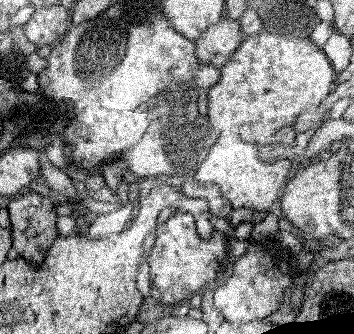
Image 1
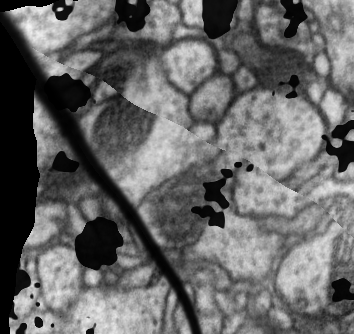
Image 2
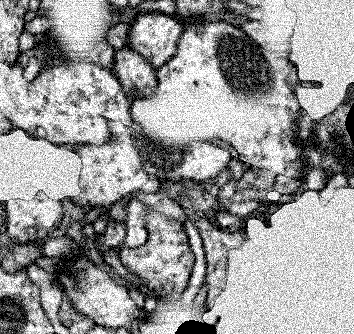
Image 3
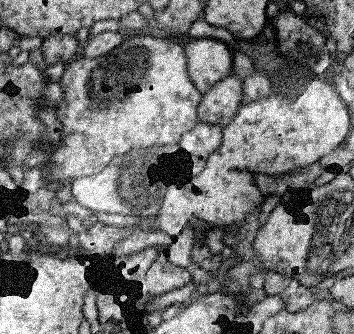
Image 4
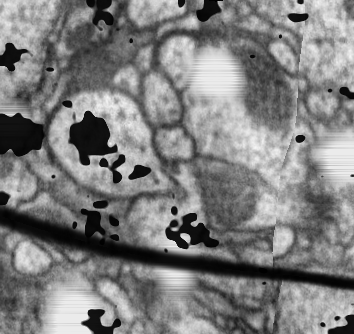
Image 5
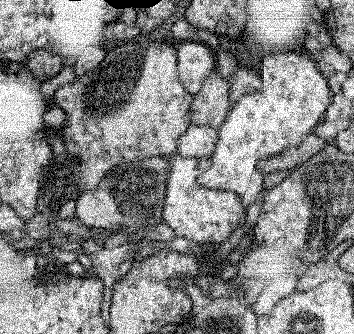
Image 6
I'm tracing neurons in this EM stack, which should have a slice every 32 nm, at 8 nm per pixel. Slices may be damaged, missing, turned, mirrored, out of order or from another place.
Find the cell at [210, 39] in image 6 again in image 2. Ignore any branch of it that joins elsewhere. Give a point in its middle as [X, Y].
[180, 32]

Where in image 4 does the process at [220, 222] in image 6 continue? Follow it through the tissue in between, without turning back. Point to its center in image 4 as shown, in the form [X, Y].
[221, 197]

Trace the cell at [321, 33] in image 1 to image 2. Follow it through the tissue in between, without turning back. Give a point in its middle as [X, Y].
[314, 90]

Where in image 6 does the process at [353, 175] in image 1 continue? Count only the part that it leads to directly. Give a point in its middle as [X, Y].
[331, 199]

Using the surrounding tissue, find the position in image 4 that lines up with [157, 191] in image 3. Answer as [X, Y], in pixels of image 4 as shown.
[143, 231]

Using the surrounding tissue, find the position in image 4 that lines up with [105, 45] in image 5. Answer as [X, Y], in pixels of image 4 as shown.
[281, 57]

